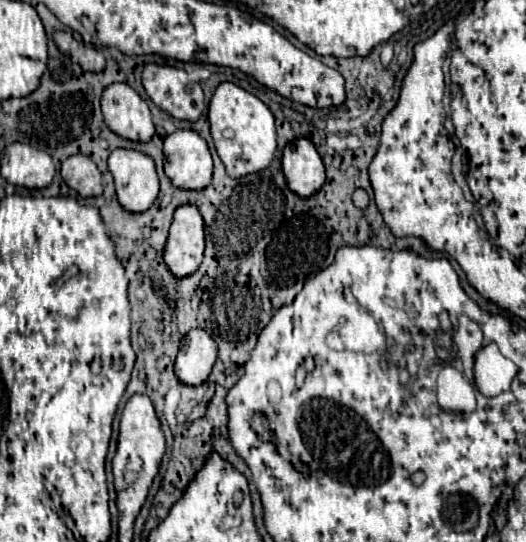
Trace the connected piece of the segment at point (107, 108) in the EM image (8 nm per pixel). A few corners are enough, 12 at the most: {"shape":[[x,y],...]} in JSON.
{"shape":[[129,84],[101,94],[107,126],[147,142],[155,134],[147,102]]}

